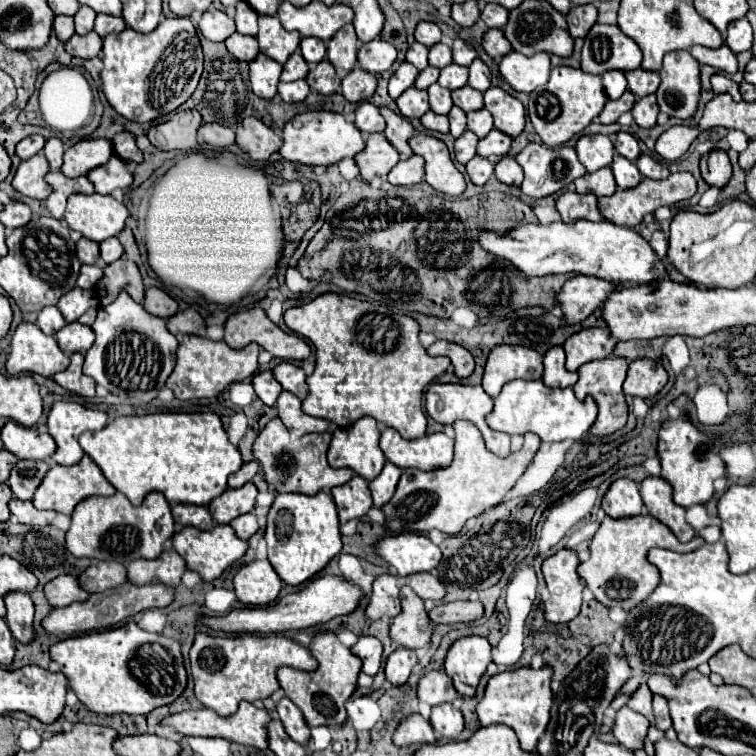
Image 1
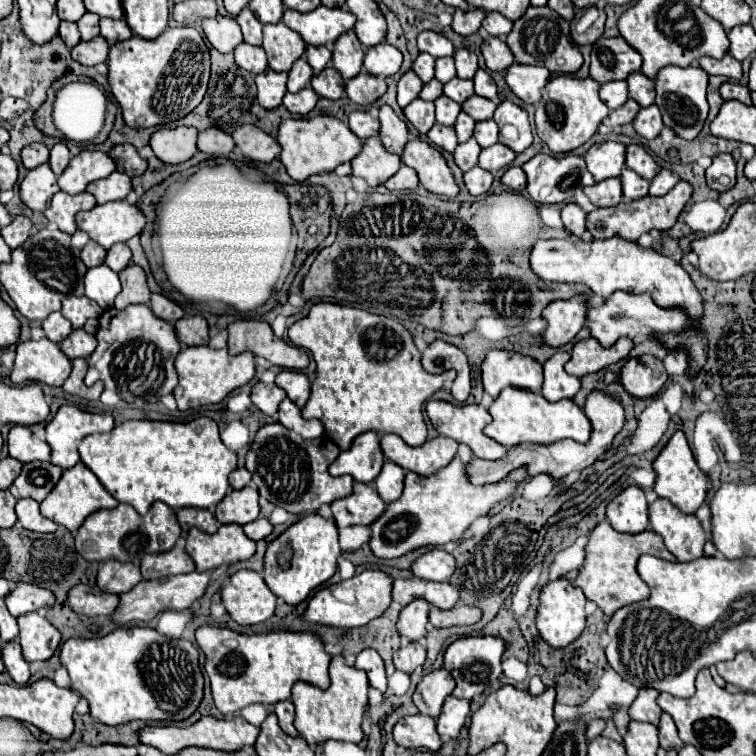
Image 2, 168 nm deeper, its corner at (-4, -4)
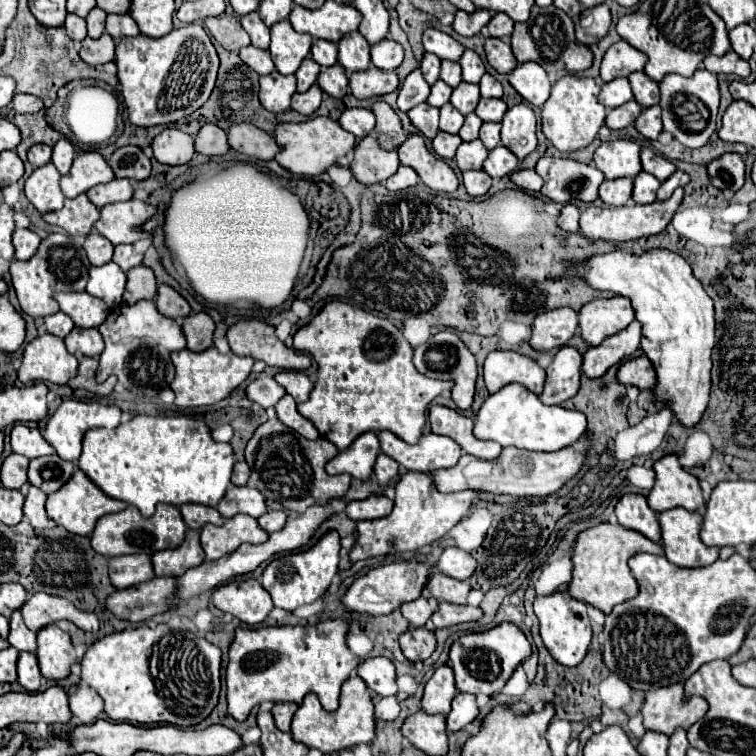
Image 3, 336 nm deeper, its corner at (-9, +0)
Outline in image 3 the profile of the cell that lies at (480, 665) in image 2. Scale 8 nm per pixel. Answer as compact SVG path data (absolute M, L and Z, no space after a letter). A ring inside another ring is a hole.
M503 622L485 632L463 634L457 642L453 642L447 664L455 672L455 684L459 692L469 692L469 694L481 692L493 696L497 690L505 686L513 670L529 656L531 656L531 644L525 638L525 634L515 624Z

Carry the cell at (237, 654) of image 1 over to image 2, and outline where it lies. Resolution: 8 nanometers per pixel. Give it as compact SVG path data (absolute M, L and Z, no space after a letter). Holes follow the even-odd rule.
M202 626L196 630L196 642L206 654L204 668L210 676L214 704L226 718L256 702L276 704L288 700L298 680L322 690L330 686L328 666L332 656L324 650L324 642L314 632L274 630L264 634L238 634L230 628Z

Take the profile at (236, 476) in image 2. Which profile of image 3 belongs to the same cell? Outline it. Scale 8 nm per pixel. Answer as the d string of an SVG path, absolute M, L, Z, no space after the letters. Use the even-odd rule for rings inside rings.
M237 462L237 464L235 464L235 468L233 468L231 482L233 482L235 486L245 486L245 484L247 484L247 480L249 480L249 474L251 474L251 470L249 470L247 462Z

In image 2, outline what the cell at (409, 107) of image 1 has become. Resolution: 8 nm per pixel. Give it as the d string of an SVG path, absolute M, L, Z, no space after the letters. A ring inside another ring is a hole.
M416 98L404 108L404 116L420 134L428 134L428 130L434 126L434 102Z

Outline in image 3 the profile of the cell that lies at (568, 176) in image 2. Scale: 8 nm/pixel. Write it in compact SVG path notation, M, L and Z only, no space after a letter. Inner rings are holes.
M545 156L535 166L537 174L543 178L541 194L553 202L593 202L597 198L597 188L605 180L603 172L595 164L583 164L569 158Z

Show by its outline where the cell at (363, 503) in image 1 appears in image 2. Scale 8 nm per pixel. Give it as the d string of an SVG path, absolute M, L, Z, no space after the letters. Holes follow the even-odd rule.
M354 484L354 492L346 498L340 498L330 504L334 522L338 528L354 526L354 524L372 524L382 516L386 504L376 494L376 488L370 484Z

